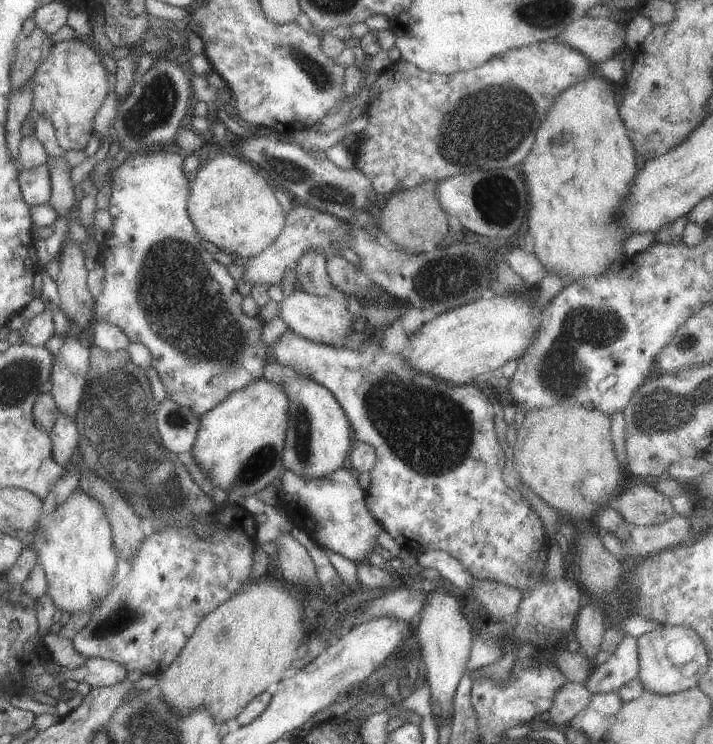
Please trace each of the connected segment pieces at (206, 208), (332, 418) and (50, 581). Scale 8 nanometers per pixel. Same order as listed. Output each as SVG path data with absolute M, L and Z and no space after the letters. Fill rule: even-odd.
M225 154L209 156L193 172L186 210L196 234L234 258L251 258L263 252L284 223L283 209L261 173L237 156Z
M289 368L285 369L281 388L287 394L287 428L281 453L283 470L303 478L321 478L346 466L352 441L350 426L331 392L308 375L295 374Z
M84 489L73 491L49 514L39 515L32 530L33 540L29 547L35 551L39 560L46 580L45 595L55 606L57 614L95 610L116 581L115 566L118 560L111 529L101 504L87 496L87 492Z

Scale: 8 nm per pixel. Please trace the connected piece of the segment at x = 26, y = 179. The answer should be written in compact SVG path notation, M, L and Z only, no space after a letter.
M46 163L32 168L21 169L16 176L16 186L23 202L29 207L45 203L50 192L50 176Z

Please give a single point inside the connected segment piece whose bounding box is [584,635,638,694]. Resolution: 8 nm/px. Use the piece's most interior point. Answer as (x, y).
(621, 666)

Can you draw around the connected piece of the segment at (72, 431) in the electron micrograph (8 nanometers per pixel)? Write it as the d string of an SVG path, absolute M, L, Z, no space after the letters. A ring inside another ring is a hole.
M57 413L57 420L48 432L51 447L51 460L64 467L71 462L71 457L77 450L77 432L74 419L65 414Z

